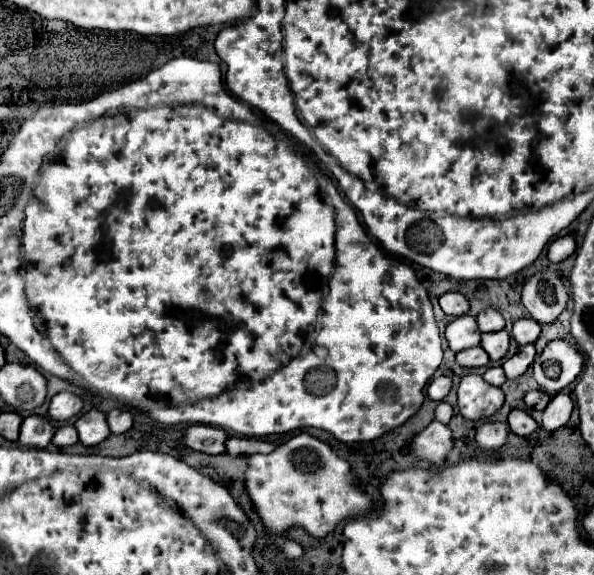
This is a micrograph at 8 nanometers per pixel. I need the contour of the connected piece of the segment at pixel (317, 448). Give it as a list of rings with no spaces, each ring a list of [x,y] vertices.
[[[301,432],[283,442],[271,454],[253,454],[247,458],[249,468],[245,472],[245,488],[273,537],[276,546],[287,559],[303,554],[301,544],[286,537],[291,526],[305,528],[311,536],[323,538],[335,530],[335,524],[347,516],[365,512],[371,500],[355,488],[349,464],[341,460],[327,444]]]

